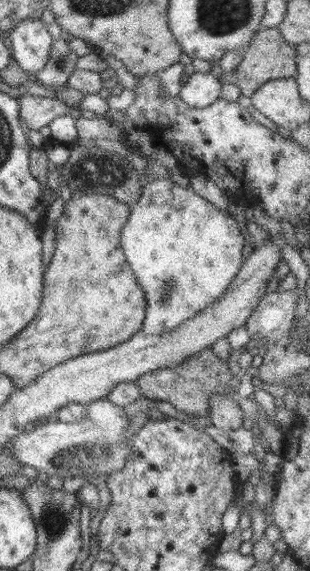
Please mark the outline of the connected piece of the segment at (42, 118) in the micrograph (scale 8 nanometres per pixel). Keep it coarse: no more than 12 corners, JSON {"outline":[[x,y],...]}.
{"outline":[[22,94],[20,120],[39,130],[57,116],[69,115],[60,99]]}

